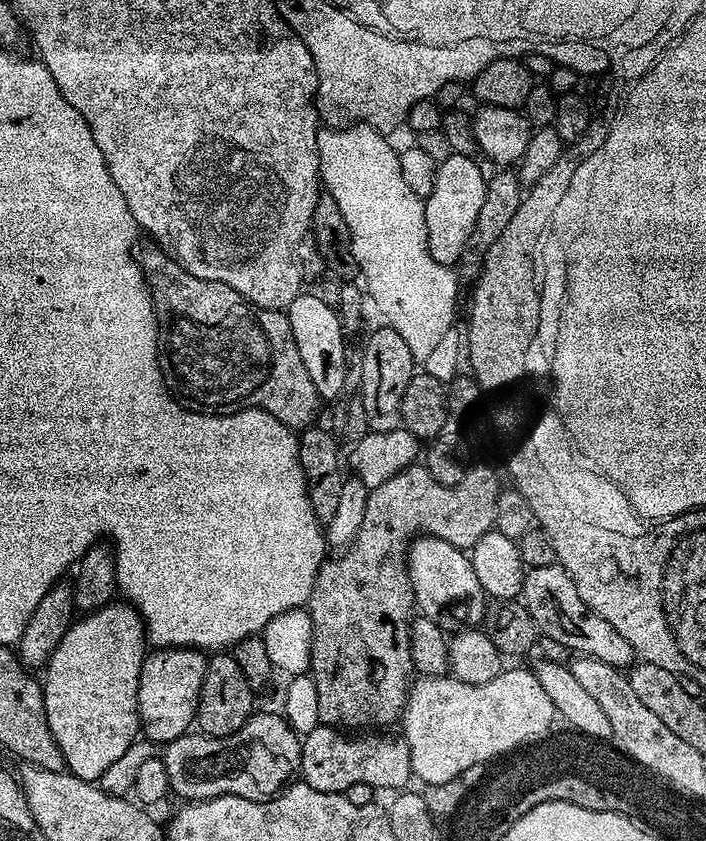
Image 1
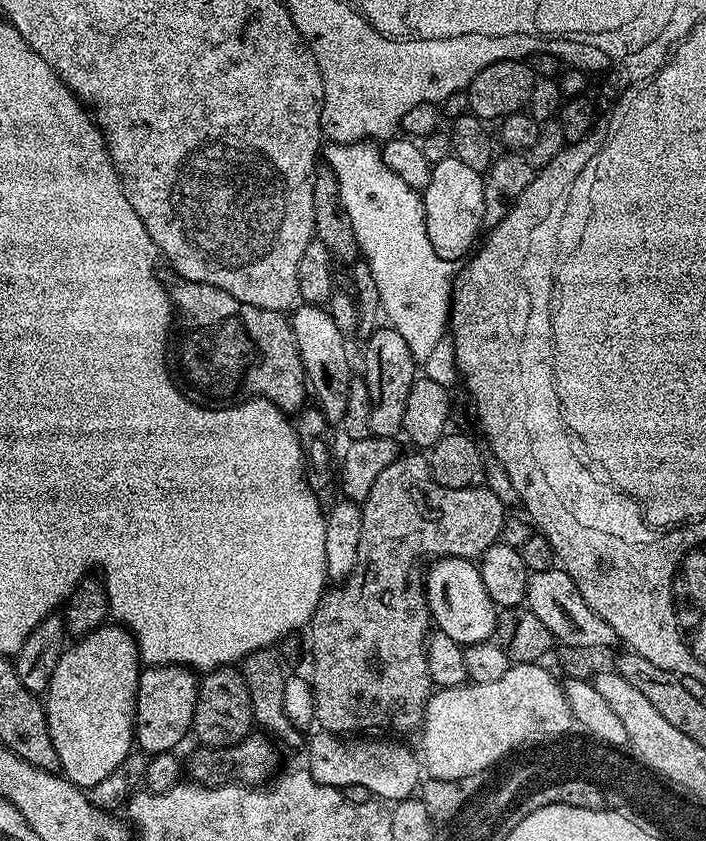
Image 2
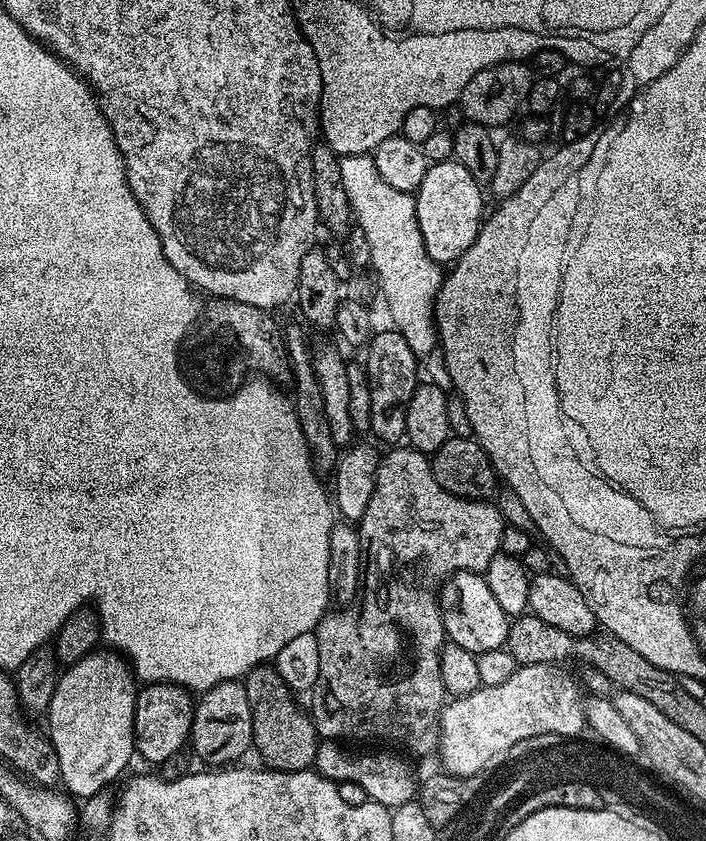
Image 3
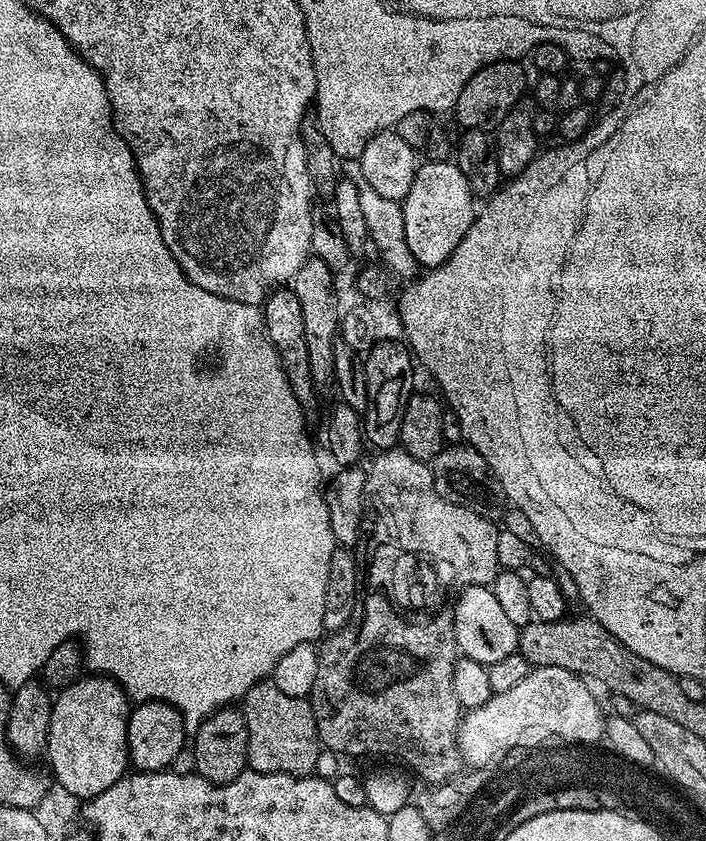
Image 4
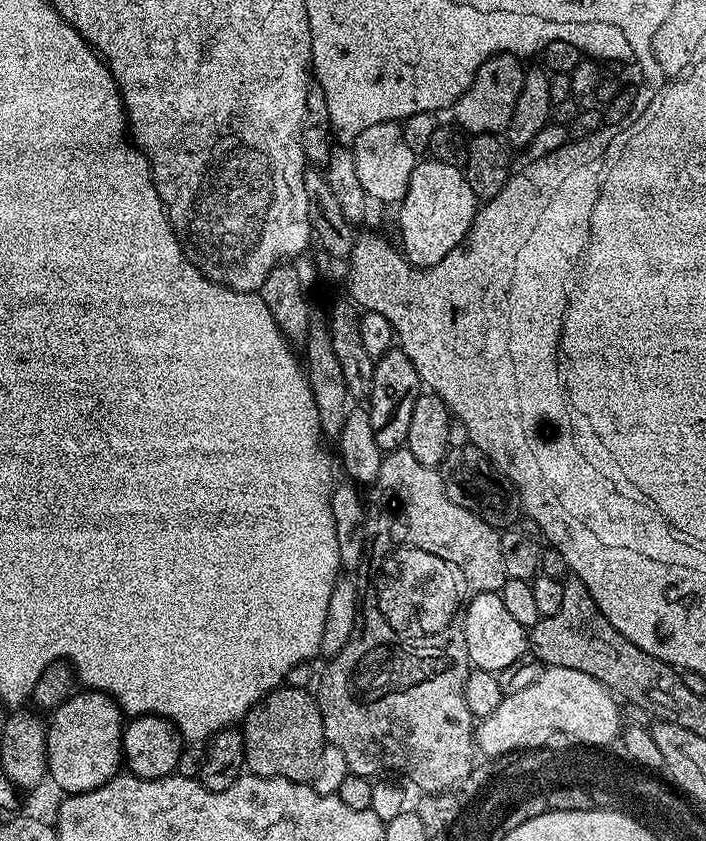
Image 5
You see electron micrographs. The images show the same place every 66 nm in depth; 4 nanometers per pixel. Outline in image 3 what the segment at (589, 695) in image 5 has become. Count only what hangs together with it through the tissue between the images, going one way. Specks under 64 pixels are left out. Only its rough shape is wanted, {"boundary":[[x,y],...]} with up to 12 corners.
{"boundary":[[555,664],[449,699],[439,766],[474,776],[520,736],[586,728]]}

